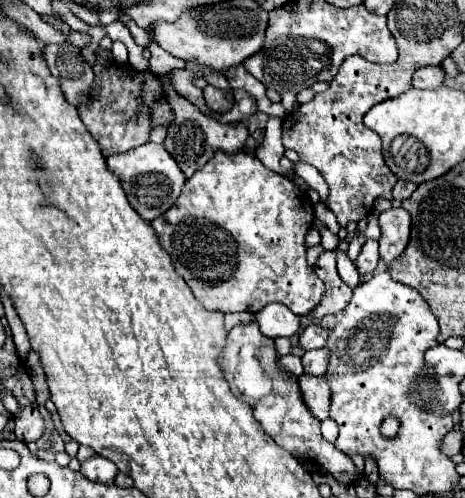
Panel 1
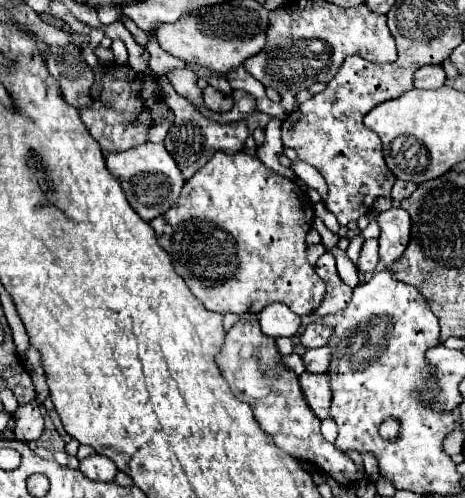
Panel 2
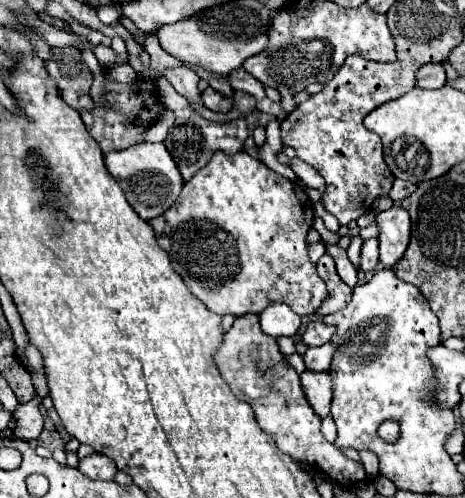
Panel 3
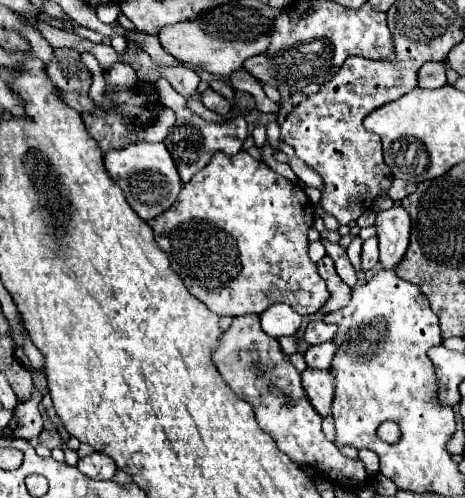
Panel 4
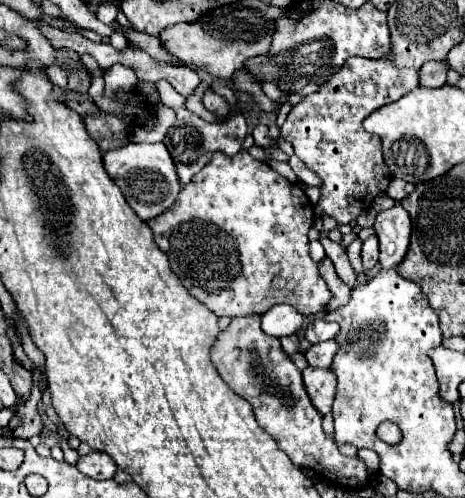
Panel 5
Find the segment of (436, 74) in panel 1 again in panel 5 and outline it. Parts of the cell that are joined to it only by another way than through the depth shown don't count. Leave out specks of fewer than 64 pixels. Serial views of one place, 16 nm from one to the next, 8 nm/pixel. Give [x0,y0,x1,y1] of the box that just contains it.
[420,62,448,88]

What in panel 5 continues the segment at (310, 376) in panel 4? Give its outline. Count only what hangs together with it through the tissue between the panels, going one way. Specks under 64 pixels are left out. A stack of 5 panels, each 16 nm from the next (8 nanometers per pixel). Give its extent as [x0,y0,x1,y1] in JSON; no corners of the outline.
[302,368,336,416]

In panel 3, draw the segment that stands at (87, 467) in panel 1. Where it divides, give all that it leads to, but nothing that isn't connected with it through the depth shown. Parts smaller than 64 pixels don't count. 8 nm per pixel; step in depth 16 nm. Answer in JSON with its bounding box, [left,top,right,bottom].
[78,454,118,480]

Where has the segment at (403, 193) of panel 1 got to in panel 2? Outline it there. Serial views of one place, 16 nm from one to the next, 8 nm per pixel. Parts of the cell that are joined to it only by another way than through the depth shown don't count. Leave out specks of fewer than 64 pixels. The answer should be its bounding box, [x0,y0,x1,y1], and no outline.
[392,180,416,200]

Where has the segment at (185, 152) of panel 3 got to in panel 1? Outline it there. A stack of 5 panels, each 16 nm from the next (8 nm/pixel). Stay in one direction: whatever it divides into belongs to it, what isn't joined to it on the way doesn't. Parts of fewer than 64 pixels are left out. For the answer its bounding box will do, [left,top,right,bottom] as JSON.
[162,76,248,178]

